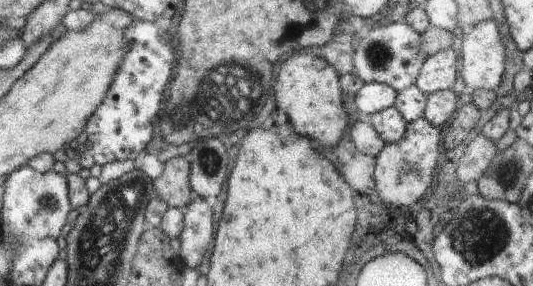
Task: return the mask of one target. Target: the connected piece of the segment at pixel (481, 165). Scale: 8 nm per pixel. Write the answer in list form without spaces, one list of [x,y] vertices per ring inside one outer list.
[[[482,133],[462,149],[461,159],[455,172],[462,184],[472,180],[478,181],[482,173],[488,169],[490,161],[499,153],[497,143]]]

